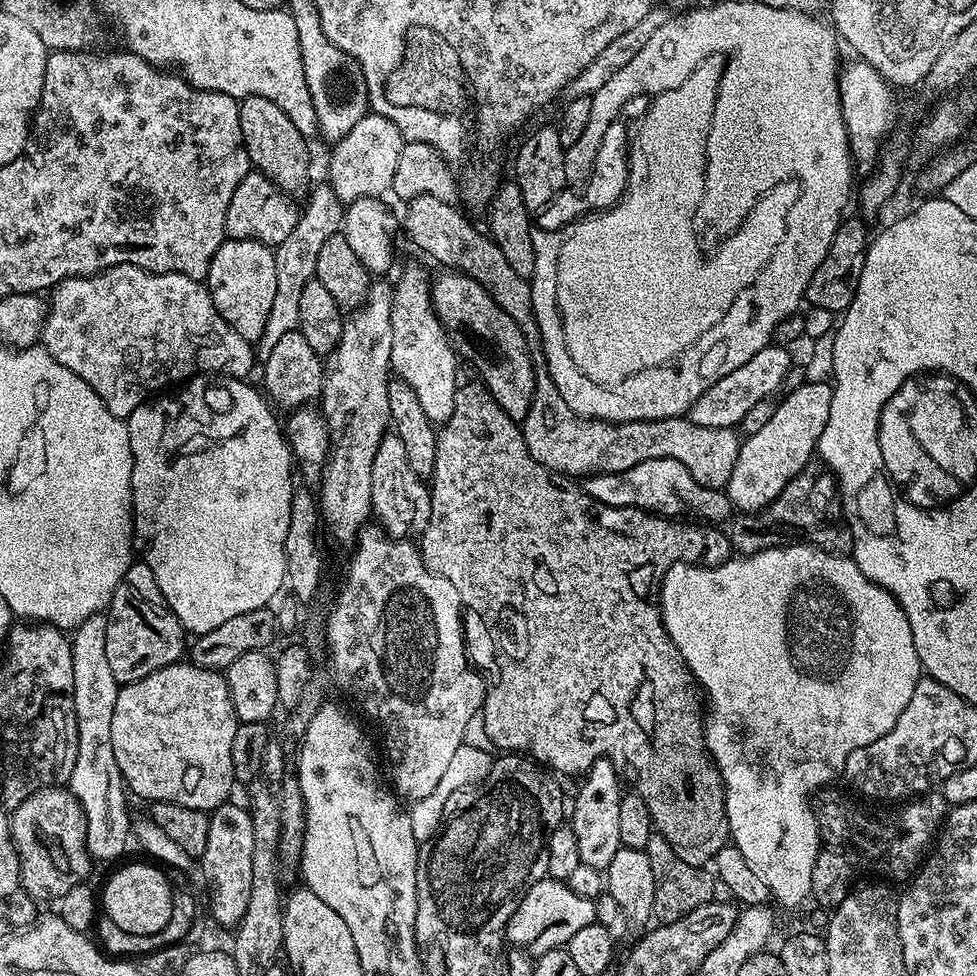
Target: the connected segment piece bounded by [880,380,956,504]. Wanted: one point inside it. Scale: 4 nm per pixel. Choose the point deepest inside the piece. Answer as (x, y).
(927, 483)

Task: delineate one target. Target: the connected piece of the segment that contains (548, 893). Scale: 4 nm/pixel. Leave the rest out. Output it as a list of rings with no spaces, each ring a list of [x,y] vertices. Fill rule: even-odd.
[[[545,878],[534,882],[534,886],[530,886],[518,910],[514,910],[510,918],[506,933],[507,943],[517,949],[524,949],[529,954],[564,948],[568,940],[574,938],[578,930],[582,930],[582,926],[597,923],[597,901],[588,896],[591,895],[581,894],[563,880]]]

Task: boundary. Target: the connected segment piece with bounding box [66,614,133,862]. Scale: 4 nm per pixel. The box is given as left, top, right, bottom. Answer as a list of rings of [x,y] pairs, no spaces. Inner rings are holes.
[[[97,614],[86,618],[86,622],[82,622],[71,633],[70,639],[72,642],[72,661],[74,662],[74,714],[76,715],[76,725],[78,726],[78,754],[76,755],[76,765],[72,771],[72,777],[68,779],[66,785],[69,792],[71,792],[73,798],[80,803],[80,808],[84,812],[84,825],[86,826],[86,832],[84,834],[85,841],[88,845],[88,854],[92,857],[93,861],[100,862],[100,860],[116,860],[124,851],[127,850],[128,844],[130,845],[130,837],[133,835],[133,821],[128,820],[128,804],[124,801],[126,797],[126,785],[122,777],[120,777],[120,771],[116,765],[116,759],[114,758],[114,746],[110,742],[110,721],[114,718],[114,702],[118,702],[118,694],[121,690],[121,685],[116,683],[114,673],[110,671],[110,662],[106,659],[106,622],[108,621],[107,615]]]

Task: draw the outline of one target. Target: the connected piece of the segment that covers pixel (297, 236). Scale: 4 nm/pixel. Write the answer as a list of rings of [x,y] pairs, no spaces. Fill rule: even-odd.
[[[327,182],[309,191],[302,204],[302,211],[294,230],[278,245],[275,245],[276,253],[276,277],[278,278],[278,290],[274,293],[274,303],[270,309],[270,318],[266,318],[266,328],[262,330],[260,340],[255,341],[254,356],[257,361],[270,358],[270,350],[274,350],[276,343],[286,334],[297,331],[298,301],[306,282],[316,279],[316,267],[318,266],[318,250],[322,250],[322,242],[326,238],[337,235],[344,226],[345,201],[339,200],[334,190]]]

